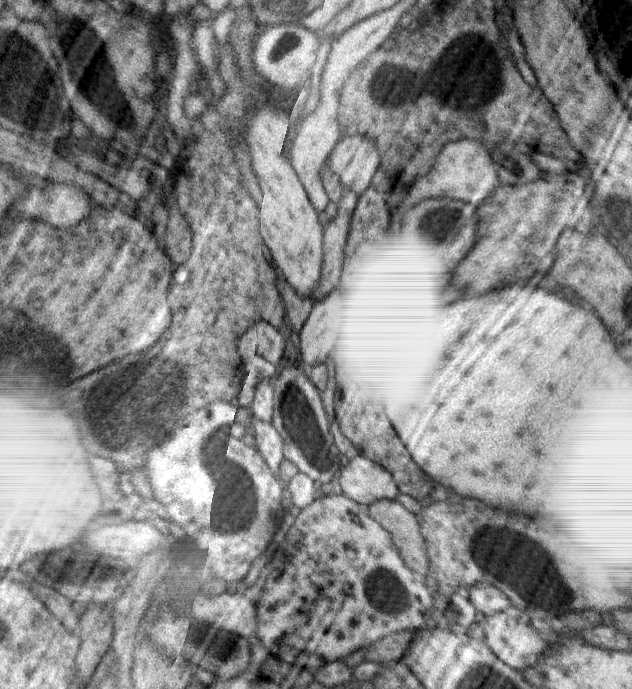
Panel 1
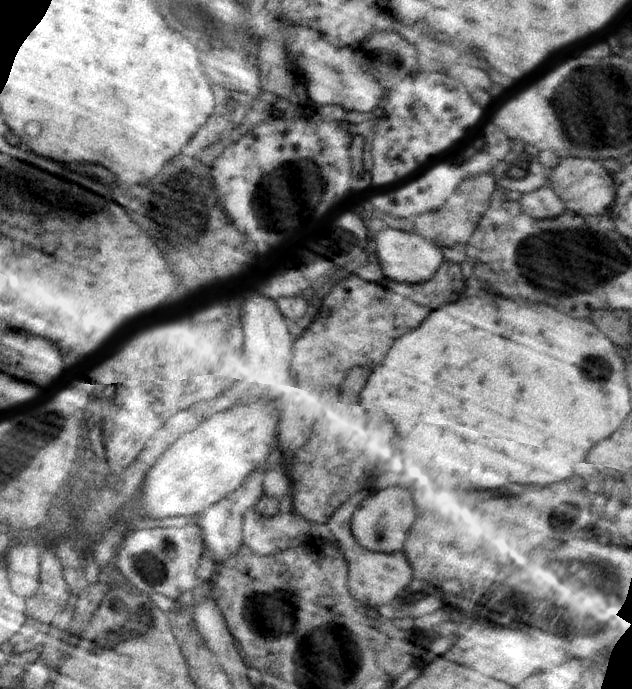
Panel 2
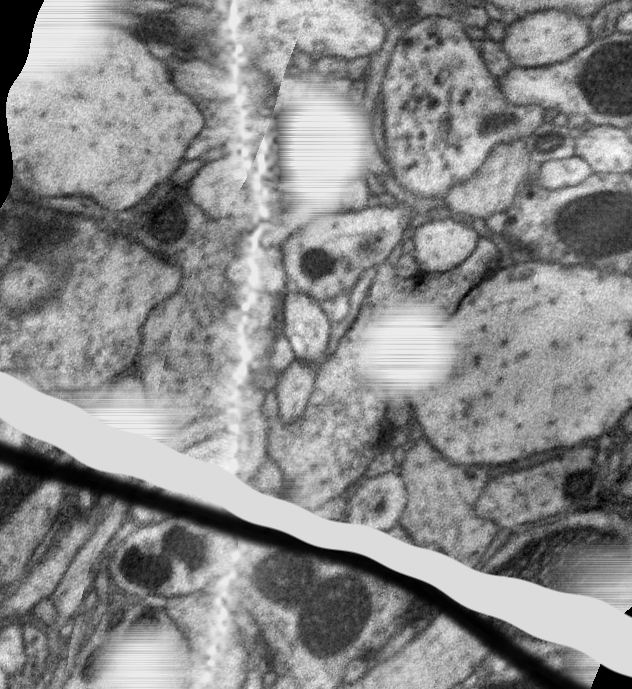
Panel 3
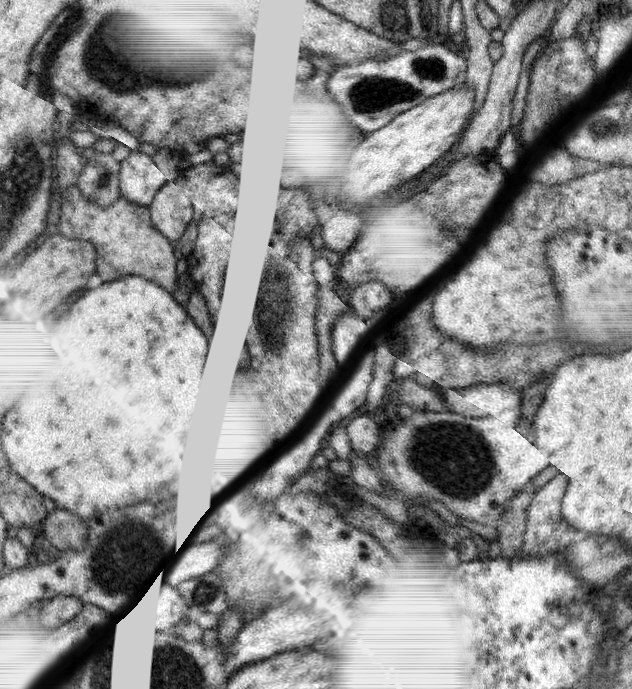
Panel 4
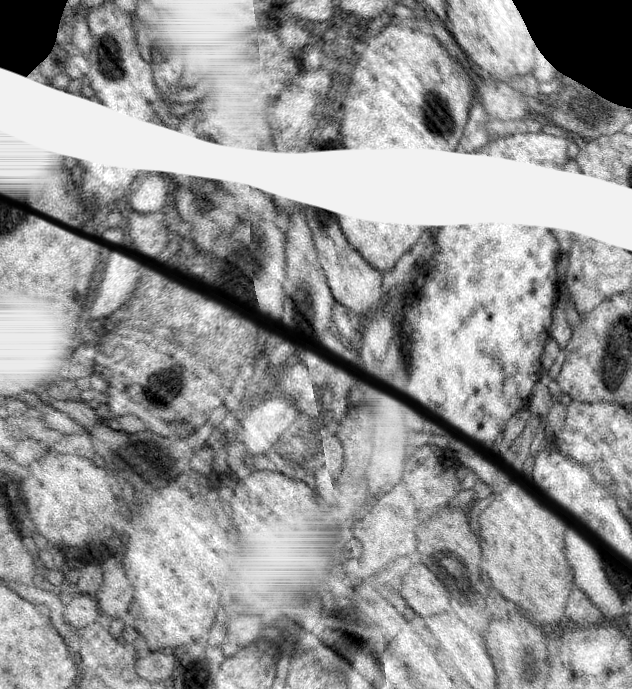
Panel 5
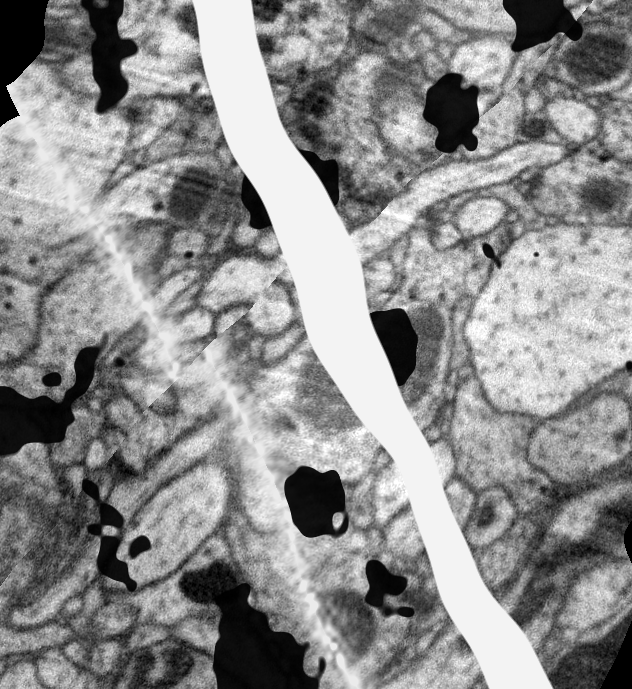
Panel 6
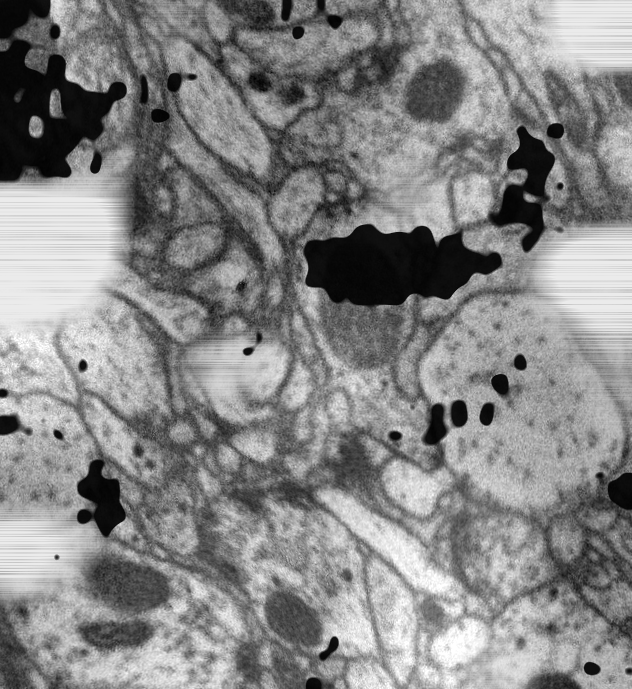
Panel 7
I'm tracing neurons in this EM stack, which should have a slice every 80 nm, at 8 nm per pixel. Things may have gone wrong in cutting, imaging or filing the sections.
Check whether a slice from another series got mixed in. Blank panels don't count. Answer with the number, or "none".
5

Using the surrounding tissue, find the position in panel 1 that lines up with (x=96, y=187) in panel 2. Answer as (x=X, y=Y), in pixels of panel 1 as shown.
(x=40, y=384)

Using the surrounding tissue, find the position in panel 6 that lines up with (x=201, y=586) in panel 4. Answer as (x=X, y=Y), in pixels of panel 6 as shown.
(x=538, y=132)

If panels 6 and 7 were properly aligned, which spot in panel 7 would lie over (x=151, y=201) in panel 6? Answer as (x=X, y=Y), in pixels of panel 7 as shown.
(x=138, y=446)

